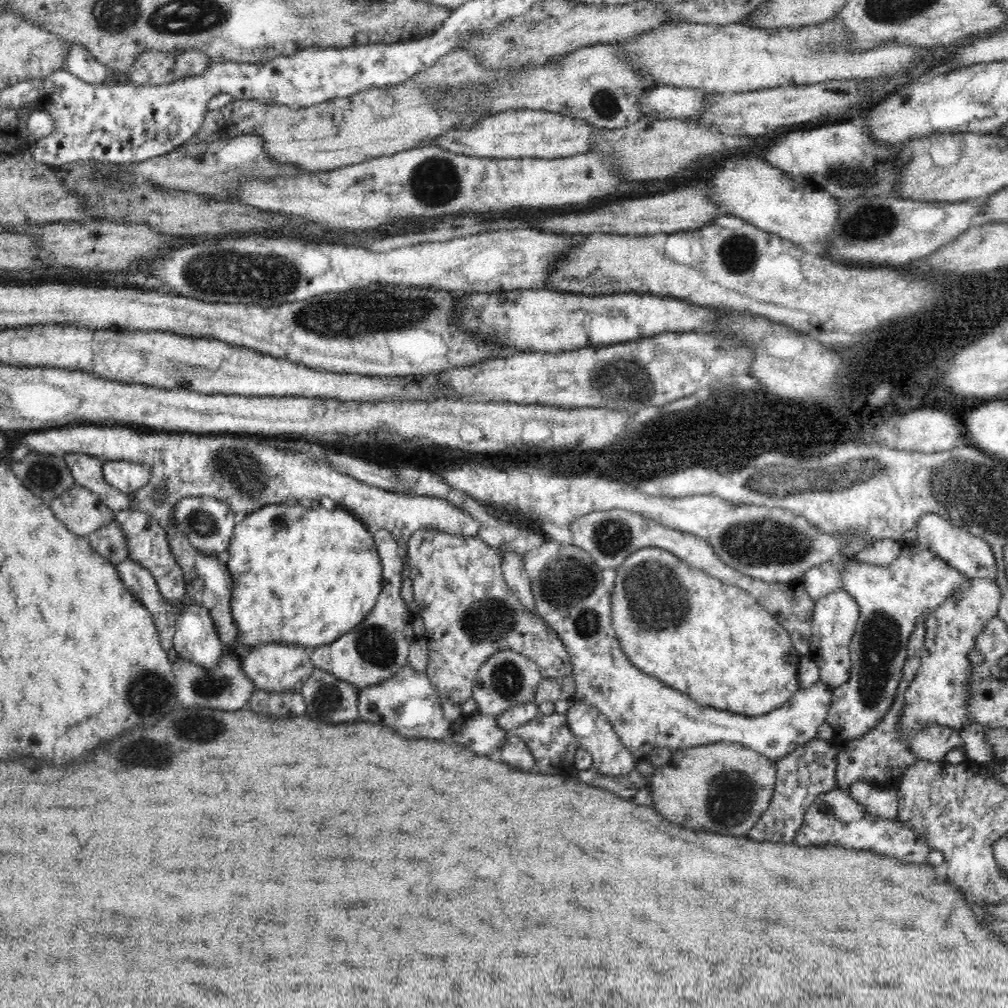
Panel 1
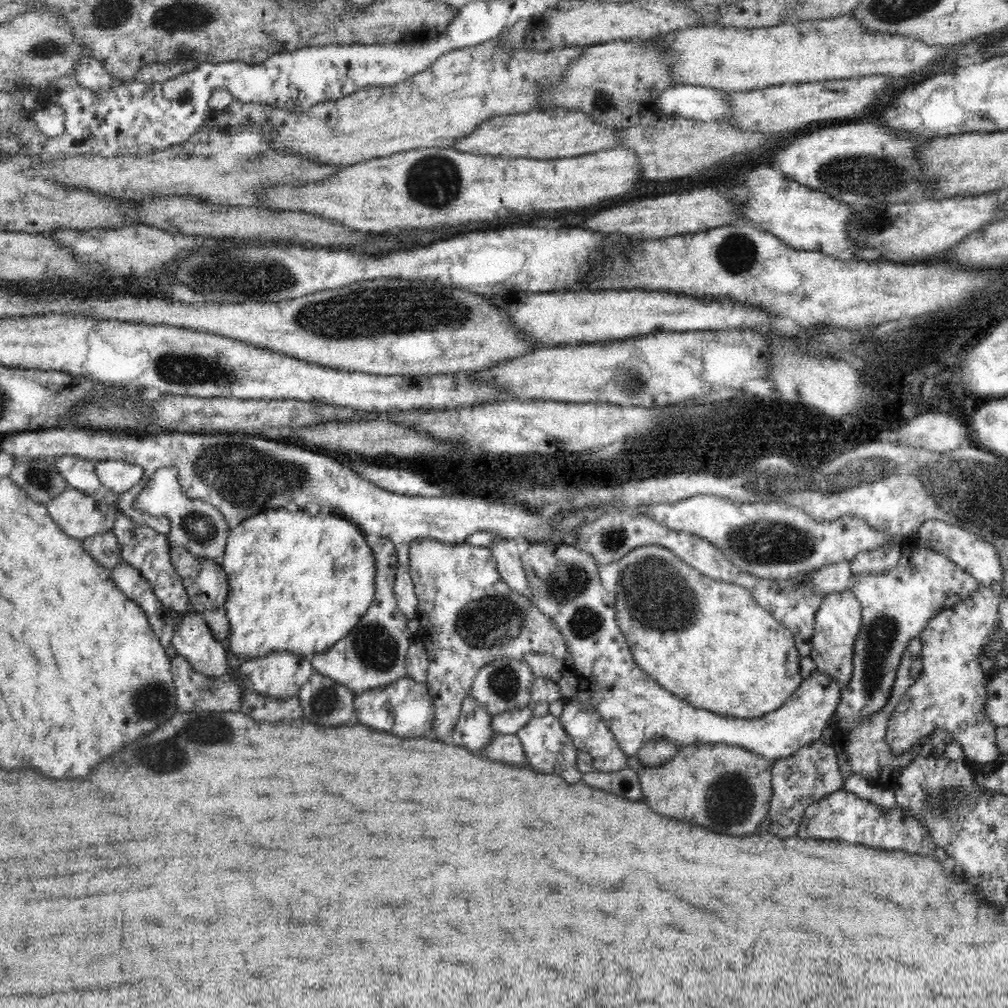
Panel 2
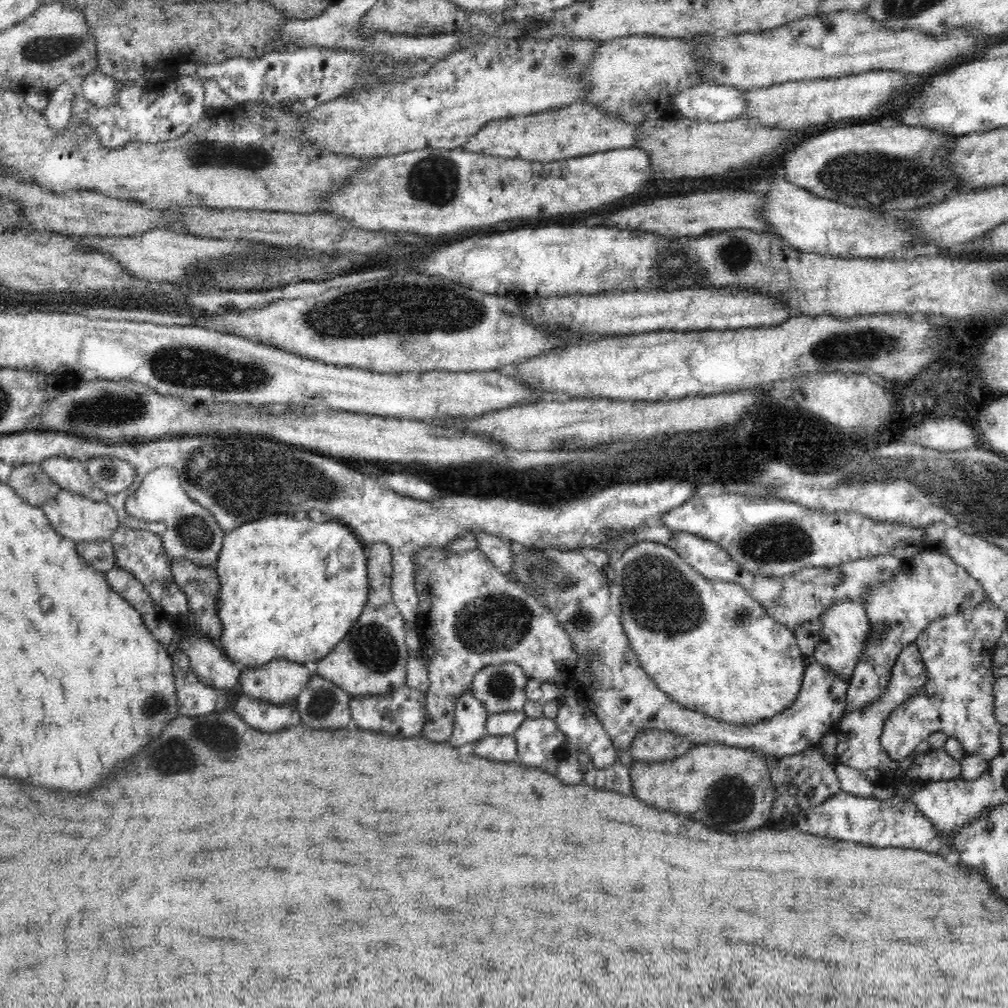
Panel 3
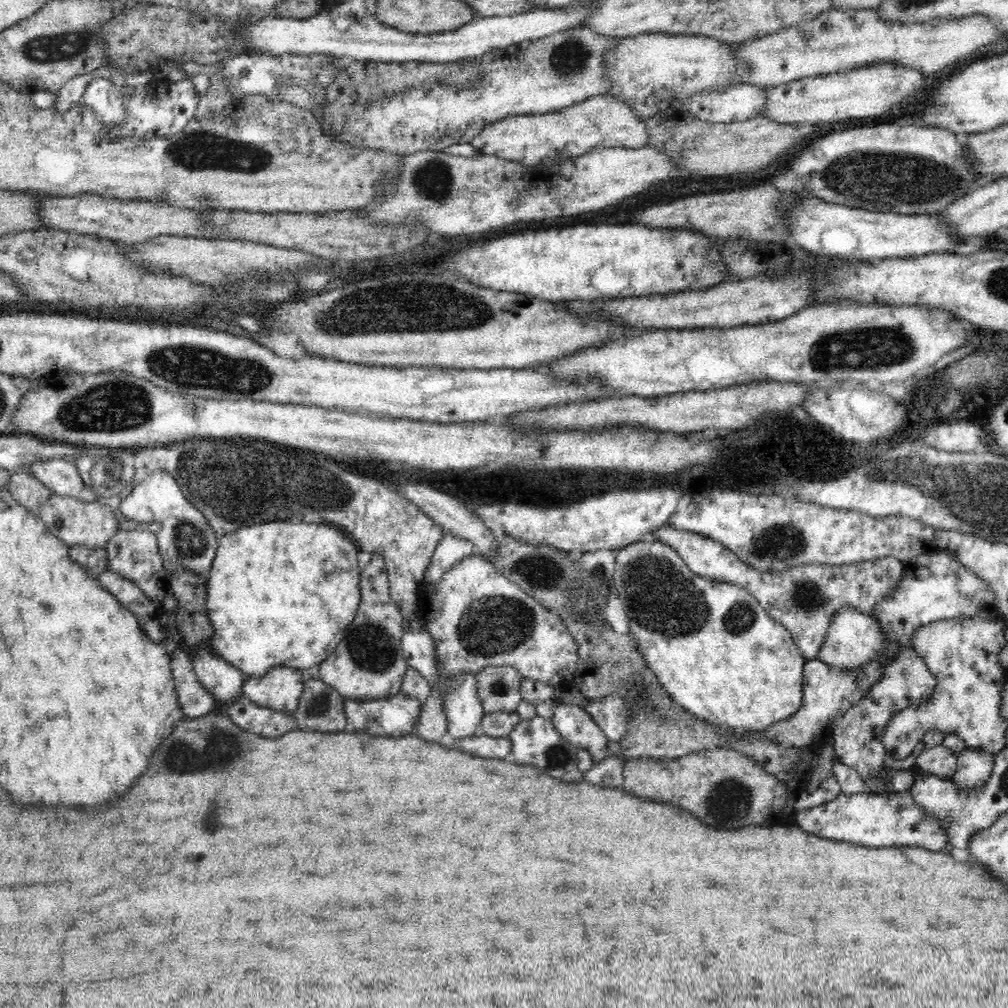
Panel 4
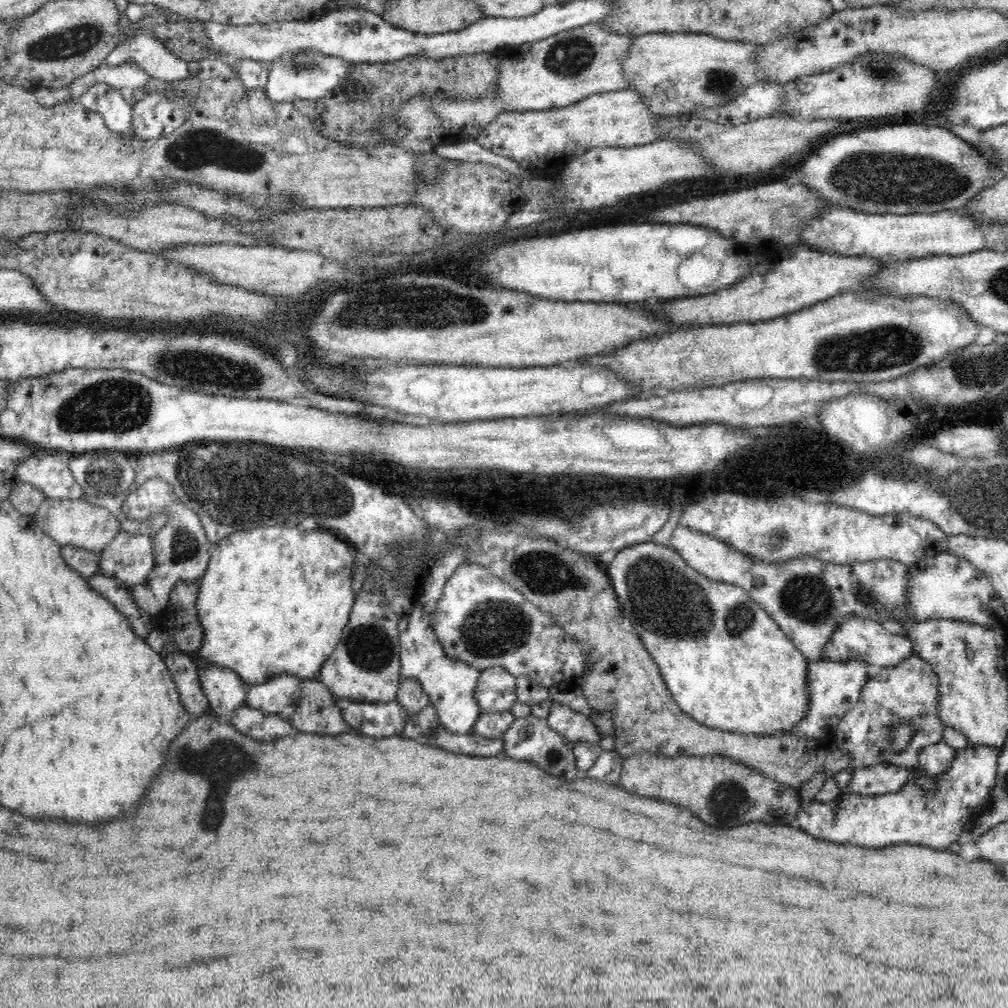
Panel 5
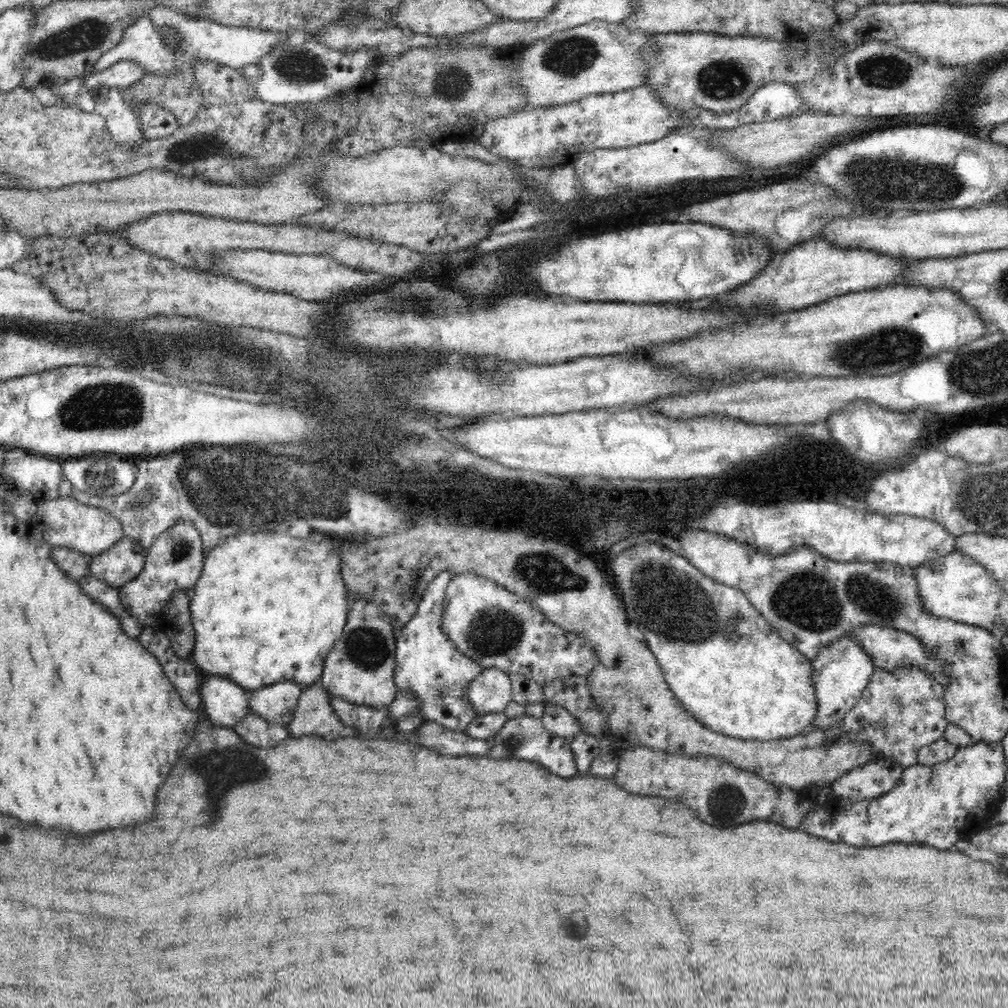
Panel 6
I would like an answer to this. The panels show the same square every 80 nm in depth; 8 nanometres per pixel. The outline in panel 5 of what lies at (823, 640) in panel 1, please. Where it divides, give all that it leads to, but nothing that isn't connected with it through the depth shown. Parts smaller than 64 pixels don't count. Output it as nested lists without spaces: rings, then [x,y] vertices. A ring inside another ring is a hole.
[[[850,618],[836,630],[831,642],[826,646],[823,656],[832,660],[856,659],[858,657],[868,665],[893,667],[904,662],[904,659],[919,656],[919,650],[908,636],[902,636],[902,634],[890,635],[874,620]]]

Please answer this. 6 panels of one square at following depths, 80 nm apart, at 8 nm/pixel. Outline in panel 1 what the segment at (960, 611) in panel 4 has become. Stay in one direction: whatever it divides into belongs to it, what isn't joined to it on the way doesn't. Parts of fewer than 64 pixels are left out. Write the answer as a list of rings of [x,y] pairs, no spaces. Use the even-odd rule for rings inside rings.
[[[918,544],[904,547],[901,555],[890,566],[874,566],[858,563],[850,558],[849,567],[843,572],[843,589],[857,600],[859,605],[859,622],[851,641],[851,675],[848,684],[834,689],[830,710],[826,722],[835,733],[843,734],[845,739],[862,736],[870,732],[878,720],[884,718],[886,710],[892,706],[897,694],[902,668],[907,659],[907,648],[918,622],[943,605],[956,593],[961,593],[971,583],[972,578],[964,576],[959,570],[950,566],[943,558]]]

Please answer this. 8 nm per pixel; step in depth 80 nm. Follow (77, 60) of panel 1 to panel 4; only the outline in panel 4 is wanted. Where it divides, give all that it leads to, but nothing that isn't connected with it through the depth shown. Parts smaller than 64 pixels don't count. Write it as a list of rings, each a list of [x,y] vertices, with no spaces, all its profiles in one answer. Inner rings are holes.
[[[96,79],[88,84],[80,100],[94,109],[106,128],[119,127],[127,117],[126,92],[110,80]]]

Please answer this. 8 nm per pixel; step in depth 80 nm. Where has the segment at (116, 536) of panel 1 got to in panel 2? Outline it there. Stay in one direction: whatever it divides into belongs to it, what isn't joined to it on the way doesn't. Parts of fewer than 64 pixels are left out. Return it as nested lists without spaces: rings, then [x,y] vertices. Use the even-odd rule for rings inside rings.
[[[113,531],[82,539],[82,549],[104,568],[113,569],[120,563],[120,545]]]

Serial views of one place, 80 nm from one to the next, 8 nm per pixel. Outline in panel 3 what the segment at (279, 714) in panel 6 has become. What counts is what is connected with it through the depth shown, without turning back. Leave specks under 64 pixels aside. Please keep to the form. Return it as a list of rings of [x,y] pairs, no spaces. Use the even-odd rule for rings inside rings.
[[[278,659],[257,669],[242,668],[239,676],[239,688],[244,695],[252,699],[268,702],[272,705],[286,706],[296,702],[299,692],[304,689],[310,679],[311,676],[308,674],[306,665],[290,662],[286,659]]]

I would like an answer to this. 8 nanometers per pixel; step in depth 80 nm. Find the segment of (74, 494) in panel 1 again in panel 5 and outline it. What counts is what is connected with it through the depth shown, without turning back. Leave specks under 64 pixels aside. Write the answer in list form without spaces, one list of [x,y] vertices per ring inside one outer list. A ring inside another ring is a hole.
[[[45,498],[34,520],[41,523],[46,536],[61,547],[70,545],[94,553],[102,552],[121,531],[121,522],[108,509],[82,499]]]

